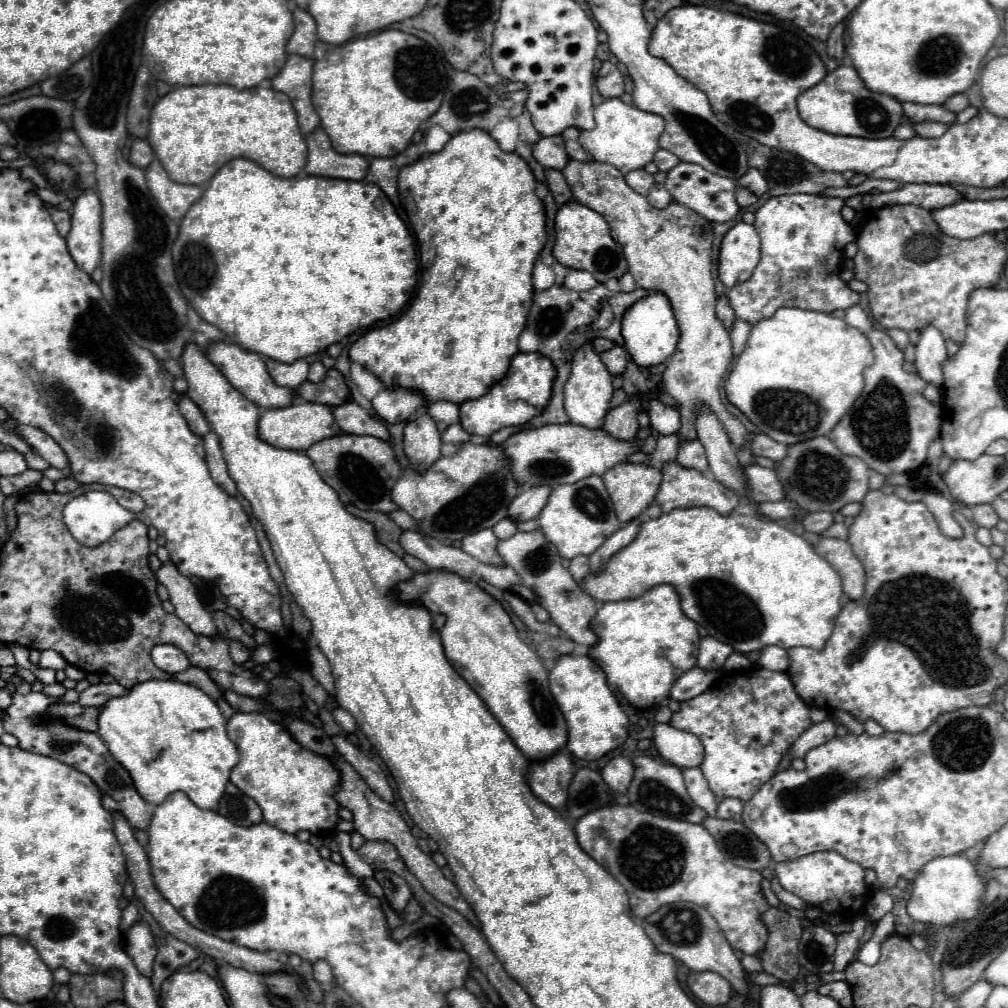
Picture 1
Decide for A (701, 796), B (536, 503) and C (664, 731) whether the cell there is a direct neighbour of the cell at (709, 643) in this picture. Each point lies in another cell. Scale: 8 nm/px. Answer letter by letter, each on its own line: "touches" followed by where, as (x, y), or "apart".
A: apart
B: apart
C: apart

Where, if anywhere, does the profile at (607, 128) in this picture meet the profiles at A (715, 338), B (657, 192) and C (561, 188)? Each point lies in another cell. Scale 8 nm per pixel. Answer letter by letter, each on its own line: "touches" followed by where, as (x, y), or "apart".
A: touches (610, 165)
B: apart
C: apart

